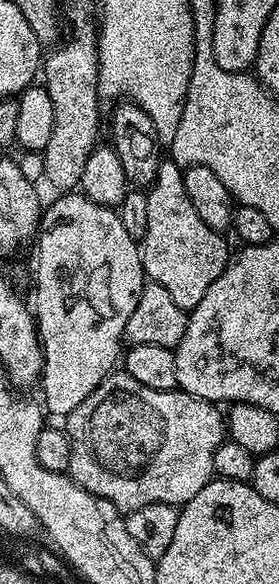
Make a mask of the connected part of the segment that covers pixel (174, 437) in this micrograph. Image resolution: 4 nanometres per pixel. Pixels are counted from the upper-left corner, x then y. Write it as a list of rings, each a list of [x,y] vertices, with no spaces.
[[[116,369],[111,374],[108,374],[98,384],[97,388],[76,409],[68,414],[66,423],[68,423],[66,424],[66,430],[70,441],[70,465],[68,466],[67,474],[82,489],[86,489],[103,499],[109,499],[121,513],[131,513],[142,509],[146,505],[154,505],[155,503],[171,503],[173,505],[188,503],[190,497],[194,497],[194,493],[198,493],[198,489],[202,489],[214,478],[212,470],[214,453],[218,449],[218,445],[222,445],[226,438],[226,415],[217,404],[208,403],[204,399],[199,399],[179,389],[174,391],[150,389],[148,386],[134,381],[134,377],[130,377],[127,371],[123,369]]]

